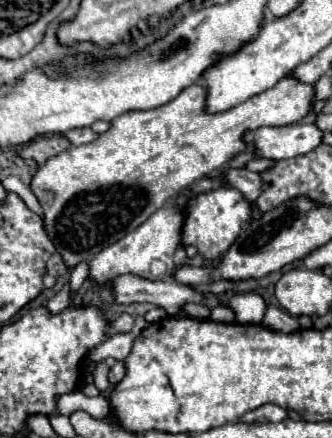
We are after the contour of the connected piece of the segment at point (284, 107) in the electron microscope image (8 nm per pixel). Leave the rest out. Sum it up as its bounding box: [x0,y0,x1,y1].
[30,74,316,268]

